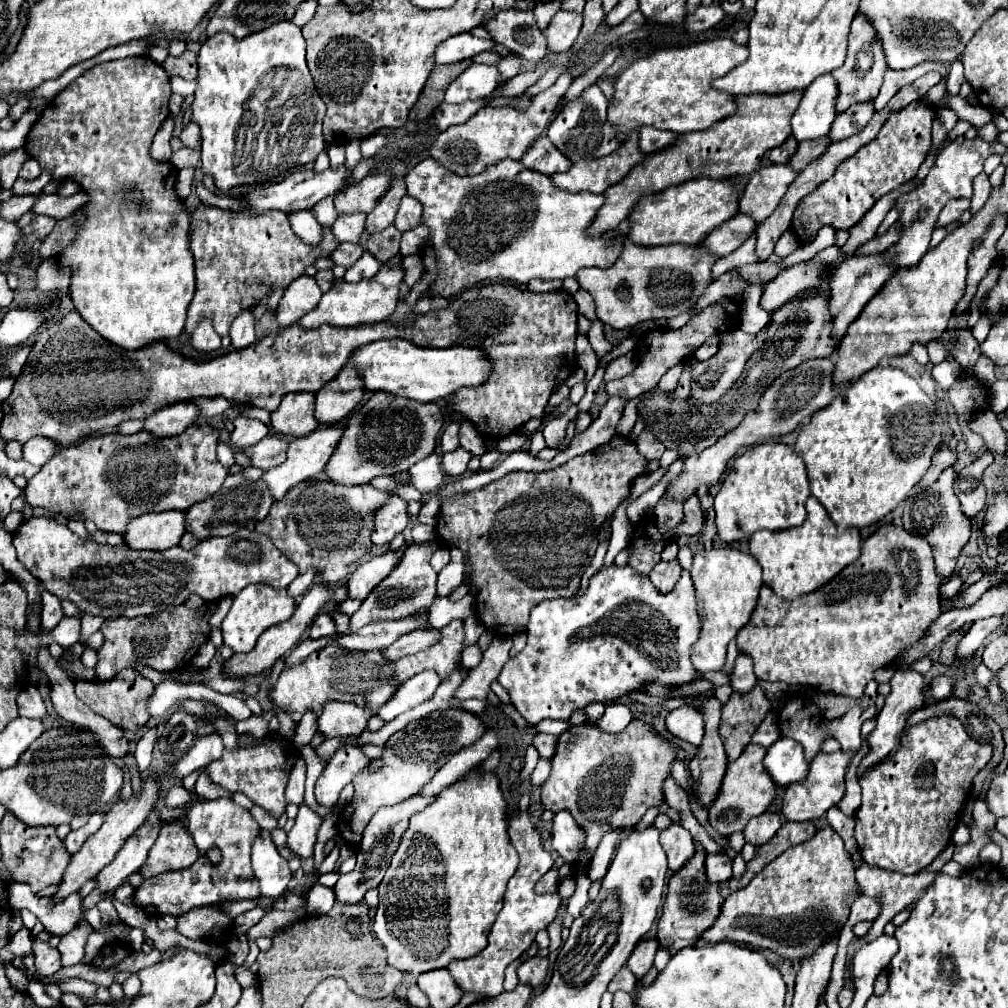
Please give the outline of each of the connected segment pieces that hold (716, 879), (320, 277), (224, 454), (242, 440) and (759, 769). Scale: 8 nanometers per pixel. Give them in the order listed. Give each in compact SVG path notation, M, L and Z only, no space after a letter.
M706 855L706 879L710 883L724 883L732 877L732 859L728 855Z
M326 269L326 271L318 271L316 275L314 275L314 279L318 281L318 285L320 285L320 289L326 293L330 287L332 287L332 281L334 281L334 275L332 275L332 271L330 269Z
M218 443L218 459L228 469L230 465L234 465L234 449L230 445L226 445L226 443Z
M236 417L234 419L234 431L232 431L232 445L234 447L250 447L258 441L262 441L268 435L268 427L256 419L248 417Z
M746 745L742 755L736 761L728 763L720 791L718 791L716 799L712 801L712 805L706 807L708 821L720 835L730 835L730 833L742 831L752 817L764 813L768 809L768 805L772 803L774 793L776 793L776 783L770 779L766 769L762 767L764 753L766 753L766 749L760 745Z

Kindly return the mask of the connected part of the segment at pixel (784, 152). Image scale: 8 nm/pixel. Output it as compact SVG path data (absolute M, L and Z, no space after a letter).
M790 135L790 137L782 143L782 147L776 147L776 149L768 151L768 153L766 153L766 157L768 157L772 163L786 163L786 161L794 155L796 147L798 147L798 141Z

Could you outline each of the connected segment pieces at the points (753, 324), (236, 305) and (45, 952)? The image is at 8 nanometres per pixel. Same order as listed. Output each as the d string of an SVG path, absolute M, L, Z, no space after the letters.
M750 283L742 295L742 303L740 303L740 329L756 335L768 321L770 321L770 313L758 307L758 299L762 295L764 285L762 283Z
M198 203L196 207L200 207L200 227L196 227L196 231L190 231L190 249L196 259L196 293L188 307L188 319L184 327L188 335L192 335L194 327L204 319L212 321L218 335L228 335L230 323L240 311L258 305L258 301L270 289L288 287L296 277L304 275L304 269L312 265L314 259L328 257L338 245L338 241L330 233L330 227L326 227L324 241L318 247L308 247L306 243L302 243L300 237L294 235L288 225L288 217L282 211L268 211L268 215L260 215L260 219L248 219L248 215L232 215L232 211L224 211L204 203Z
M34 943L32 949L34 949L34 957L36 957L36 971L42 977L50 977L62 967L60 951L56 947L50 947L48 943Z

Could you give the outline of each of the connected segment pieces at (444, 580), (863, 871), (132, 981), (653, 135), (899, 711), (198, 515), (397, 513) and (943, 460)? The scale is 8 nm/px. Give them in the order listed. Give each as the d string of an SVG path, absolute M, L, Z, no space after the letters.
M453 548L453 558L451 559L451 567L444 567L438 573L438 595L450 595L448 591L452 591L454 587L464 583L464 571L466 565L463 562L463 553L459 548Z
M860 863L860 867L856 869L856 881L862 889L862 895L868 895L868 897L880 897L882 899L882 911L878 915L878 919L872 923L868 935L864 937L858 937L858 943L864 943L866 939L876 939L884 933L884 925L896 915L900 913L904 907L908 907L910 903L914 903L922 891L934 881L934 875L936 873L916 873L916 875L900 875L900 873L888 873L884 869L878 869L878 867L870 867L868 863Z
M130 975L130 977L122 983L122 989L124 989L126 999L136 997L136 995L138 995L138 991L140 991L140 979L138 979L136 975Z
M640 127L640 139L638 139L638 147L644 153L652 153L652 151L660 151L664 147L668 147L670 143L674 143L674 131L660 131L654 127Z
M906 669L906 671L896 671L892 681L890 681L890 695L886 697L886 705L882 709L882 713L876 717L876 729L868 735L868 743L870 743L870 753L862 759L860 767L858 767L858 775L862 775L866 769L872 767L872 763L880 763L884 761L888 755L892 755L898 745L900 745L900 739L898 739L898 733L904 729L906 725L906 719L908 715L912 713L912 707L916 707L916 703L924 703L924 677L912 669Z
M240 473L228 475L220 491L206 501L196 503L192 509L186 511L186 531L192 533L198 541L210 539L210 537L226 537L236 535L240 529L254 531L256 523L262 521L272 505L272 497L262 481L248 481Z
M390 495L388 503L384 503L380 511L376 511L374 525L376 525L376 539L372 539L372 543L388 545L394 539L394 535L402 533L408 525L406 501L400 499L398 495Z
M940 449L940 451L932 457L932 465L930 465L930 469L926 471L924 479L920 479L918 487L926 489L928 485L932 485L932 483L938 479L938 475L942 473L942 469L946 469L948 465L954 465L954 463L956 463L956 451L950 451L950 449Z

